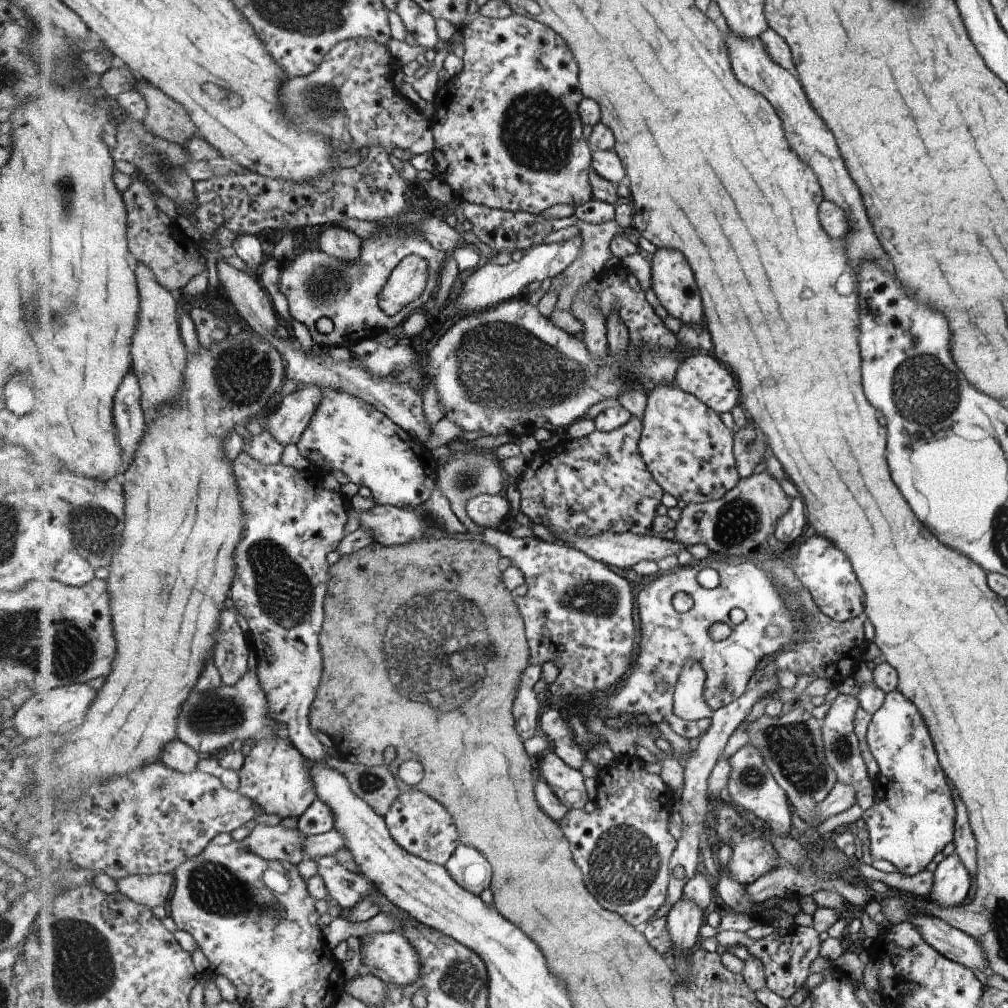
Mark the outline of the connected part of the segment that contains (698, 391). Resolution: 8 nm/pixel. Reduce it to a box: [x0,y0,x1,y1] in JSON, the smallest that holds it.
[676,353,741,414]

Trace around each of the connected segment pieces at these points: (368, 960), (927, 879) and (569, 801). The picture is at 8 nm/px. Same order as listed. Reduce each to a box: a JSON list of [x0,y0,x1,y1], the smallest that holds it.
[[361,932,422,986],[860,864,932,900],[536,750,589,809]]

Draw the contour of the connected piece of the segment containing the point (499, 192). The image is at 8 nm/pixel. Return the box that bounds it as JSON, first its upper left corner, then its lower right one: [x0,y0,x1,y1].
[431,13,594,216]

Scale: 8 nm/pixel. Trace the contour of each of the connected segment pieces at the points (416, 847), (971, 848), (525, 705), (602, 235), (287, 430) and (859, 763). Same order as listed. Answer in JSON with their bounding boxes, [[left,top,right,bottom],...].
[[384,788,461,866],[952,788,976,875],[514,664,541,739],[557,219,623,310],[263,385,325,445],[822,688,875,811]]

